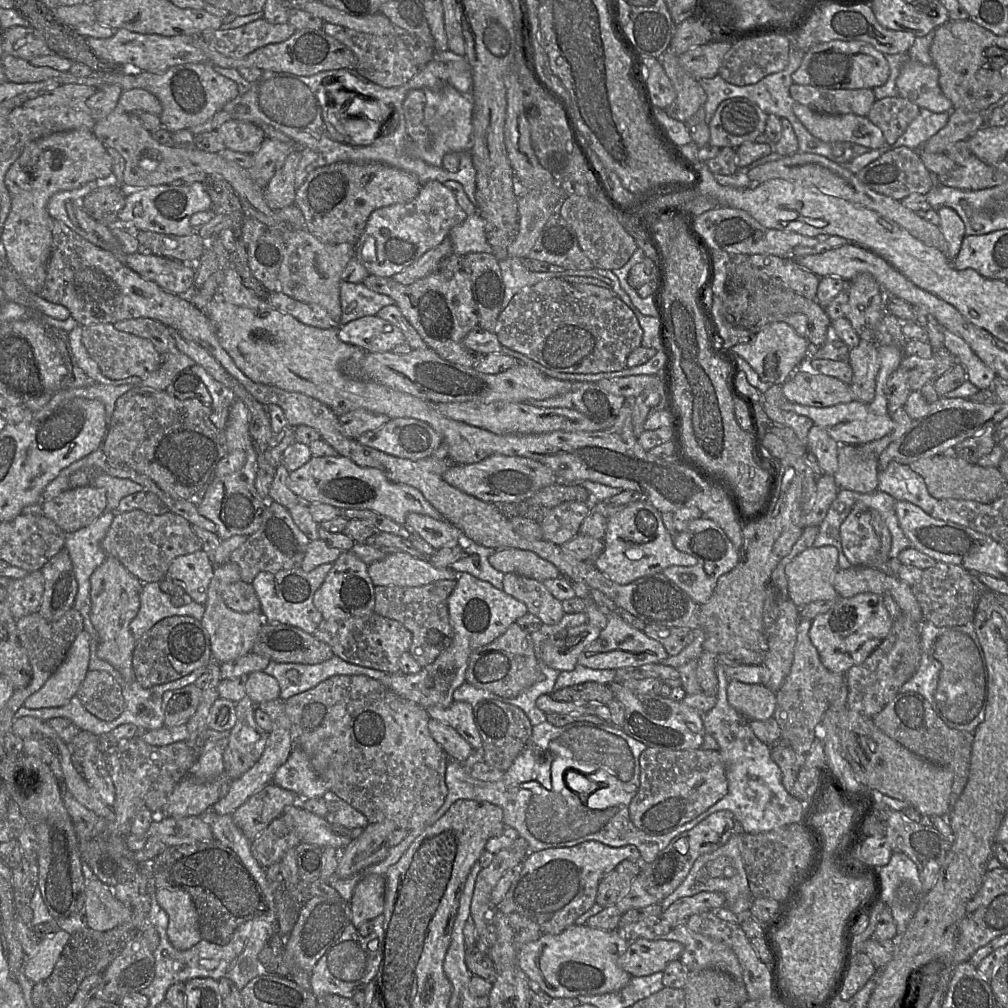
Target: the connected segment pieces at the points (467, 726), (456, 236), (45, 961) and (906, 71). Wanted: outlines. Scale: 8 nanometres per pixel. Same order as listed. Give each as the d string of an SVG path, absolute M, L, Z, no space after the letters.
M453 701L448 707L426 709L430 718L453 727L474 750L482 748L482 739L474 720L473 706L468 702Z
M478 209L477 213L468 215L461 224L452 228L448 237L452 241L453 252L461 257L472 252L492 253Z
M58 929L53 935L39 941L38 952L33 957L25 957L24 974L33 983L46 979L70 938L70 934Z
M910 59L902 65L896 79L898 96L935 113L951 112L953 104L943 94L938 78L939 71L934 64L924 65Z

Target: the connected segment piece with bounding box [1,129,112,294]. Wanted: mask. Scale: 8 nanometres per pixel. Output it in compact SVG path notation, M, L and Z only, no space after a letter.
M93 131L57 132L29 142L5 176L11 197L11 210L1 230L3 254L21 283L34 294L42 291L52 251L52 226L47 204L59 191L74 190L82 185L112 176L112 160L107 148Z

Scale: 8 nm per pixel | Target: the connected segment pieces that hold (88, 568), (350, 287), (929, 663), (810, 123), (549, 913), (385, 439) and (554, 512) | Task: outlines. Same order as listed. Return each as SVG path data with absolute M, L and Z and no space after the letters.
M105 511L91 524L75 532L66 533L65 544L64 544L64 549L67 550L71 558L75 577L78 583L78 591L75 597L75 602L73 607L77 611L79 611L83 617L84 630L86 630L90 635L90 644L91 644L91 639L97 640L97 649L99 643L99 635L90 620L90 611L91 611L90 578L92 573L96 570L96 568L99 567L107 557L106 553L101 548L101 541L105 537L116 513L117 512Z
M340 283L341 320L343 326L364 316L374 316L383 307L395 304L394 300L384 294L370 290L363 283Z
M929 621L920 624L921 659L916 673L899 693L917 692L949 727L973 733L984 720L988 687L980 651L973 639L955 627L937 627Z
M798 102L794 103L793 112L805 128L823 142L851 142L871 150L886 144L882 131L865 116L817 113Z
M585 841L572 847L548 848L530 852L523 861L520 874L495 910L503 914L518 913L534 921L542 934L558 935L574 925L576 919L596 903L599 882L624 860L640 861L640 852L635 845L611 847L599 841Z
M394 418L357 438L362 445L387 454L418 460L430 457L443 442L427 423L414 418Z
M564 502L552 508L540 522L543 539L562 545L579 534L579 528L590 511L590 502Z

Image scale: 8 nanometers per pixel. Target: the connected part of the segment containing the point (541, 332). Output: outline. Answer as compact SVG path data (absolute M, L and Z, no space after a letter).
M563 278L542 280L516 293L500 311L495 334L502 346L562 373L597 374L627 368L627 358L641 346L643 330L634 312L618 297L604 299L577 290Z

